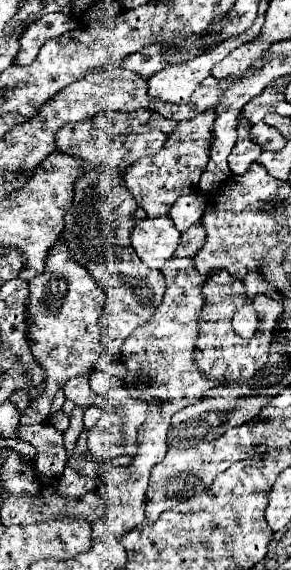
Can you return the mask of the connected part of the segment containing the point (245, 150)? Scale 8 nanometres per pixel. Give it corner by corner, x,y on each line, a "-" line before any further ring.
241,117
237,125
237,143
229,155
229,167
233,173
243,173
245,167
249,167
249,163
253,163
261,155
261,147
257,147
257,143
249,139
249,131
249,123
245,123
245,117

